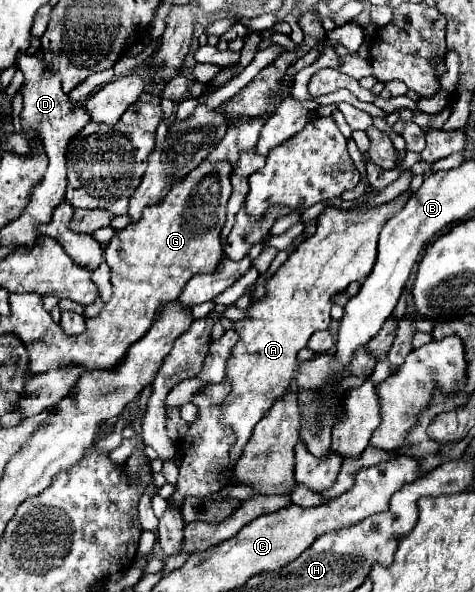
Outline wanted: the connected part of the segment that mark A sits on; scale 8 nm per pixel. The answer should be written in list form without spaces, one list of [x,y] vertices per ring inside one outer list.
[[[404,191],[400,193],[396,199],[382,203],[378,207],[370,207],[370,209],[352,209],[352,211],[344,211],[338,207],[326,207],[320,217],[318,217],[318,225],[316,225],[316,233],[302,241],[292,255],[288,257],[286,263],[282,263],[282,267],[274,273],[274,277],[268,279],[266,285],[266,295],[248,309],[250,319],[246,321],[236,321],[234,329],[240,335],[242,341],[238,341],[238,345],[234,345],[232,349],[232,359],[228,361],[228,371],[226,371],[226,379],[232,381],[232,391],[226,397],[226,401],[222,403],[222,423],[230,425],[236,433],[236,445],[232,447],[230,457],[238,459],[242,453],[242,447],[248,443],[254,425],[262,419],[262,415],[272,407],[272,403],[282,397],[290,383],[292,377],[296,375],[298,369],[298,359],[296,353],[306,347],[310,335],[314,331],[320,329],[328,329],[330,325],[330,305],[332,305],[332,297],[342,293],[352,281],[364,281],[368,277],[368,273],[372,271],[374,263],[376,263],[376,245],[378,245],[378,235],[382,231],[382,225],[396,215],[406,201],[410,199],[412,193]]]

